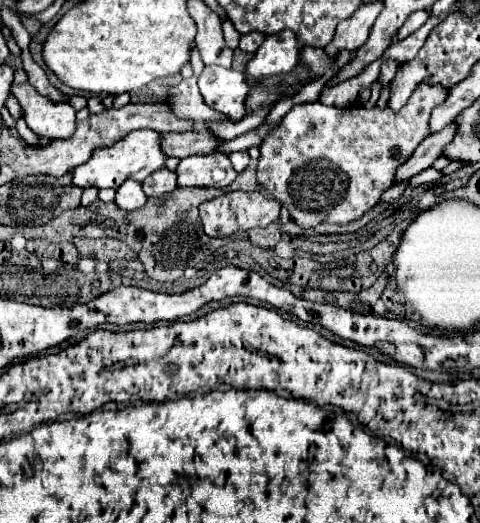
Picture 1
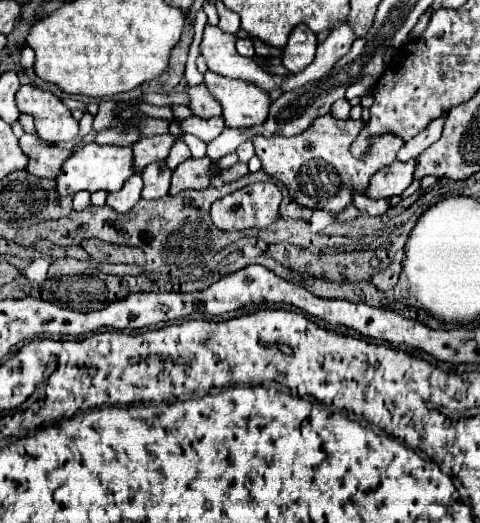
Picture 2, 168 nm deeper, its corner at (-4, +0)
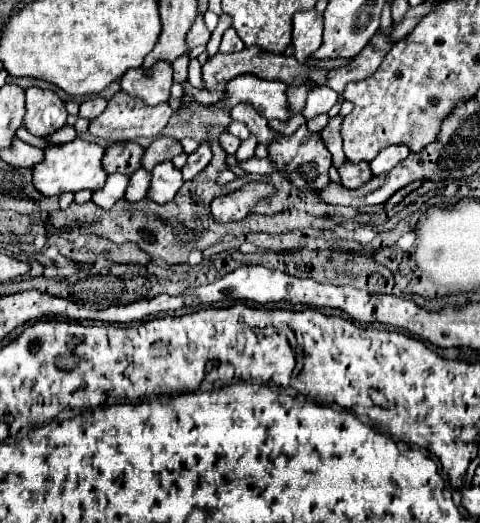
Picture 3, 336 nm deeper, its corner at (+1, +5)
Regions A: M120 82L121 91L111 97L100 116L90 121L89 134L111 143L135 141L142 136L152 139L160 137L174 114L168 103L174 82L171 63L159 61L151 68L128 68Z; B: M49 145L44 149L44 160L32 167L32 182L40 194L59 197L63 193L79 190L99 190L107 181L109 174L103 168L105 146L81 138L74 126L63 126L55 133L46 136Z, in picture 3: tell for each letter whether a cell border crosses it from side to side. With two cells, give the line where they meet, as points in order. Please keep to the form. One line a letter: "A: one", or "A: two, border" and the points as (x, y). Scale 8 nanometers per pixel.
A: two, border (121, 89), (135, 97), (139, 97), (148, 104), (160, 103), (162, 101), (167, 102)
B: two, border (78, 136), (63, 143), (49, 145)

